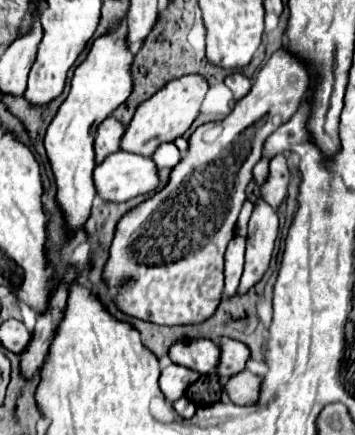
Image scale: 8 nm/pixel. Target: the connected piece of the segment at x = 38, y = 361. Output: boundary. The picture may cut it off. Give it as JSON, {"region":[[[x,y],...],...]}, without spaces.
{"region":[[[38,316],[32,338],[20,354],[20,374],[26,380],[30,380],[40,370],[48,352],[48,340],[52,340],[52,320],[48,320],[48,316]]]}

